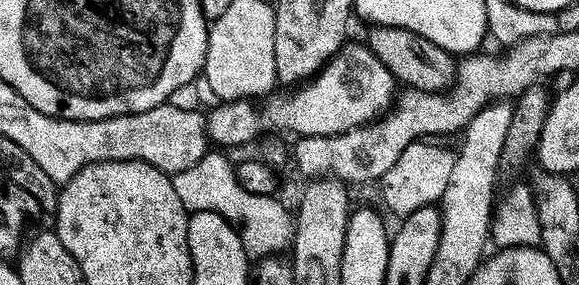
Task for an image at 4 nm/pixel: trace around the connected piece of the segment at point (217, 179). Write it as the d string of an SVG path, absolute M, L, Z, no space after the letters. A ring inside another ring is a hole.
M208 151L198 163L171 177L177 199L191 213L213 211L239 230L239 238L248 258L271 259L288 248L293 240L293 217L276 198L271 195L253 195L241 187L235 174L235 165L222 152Z

